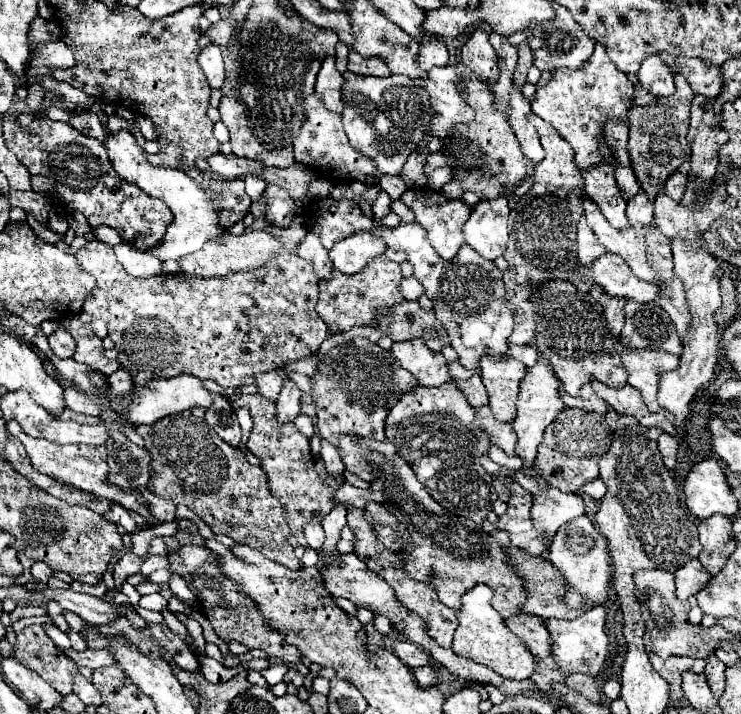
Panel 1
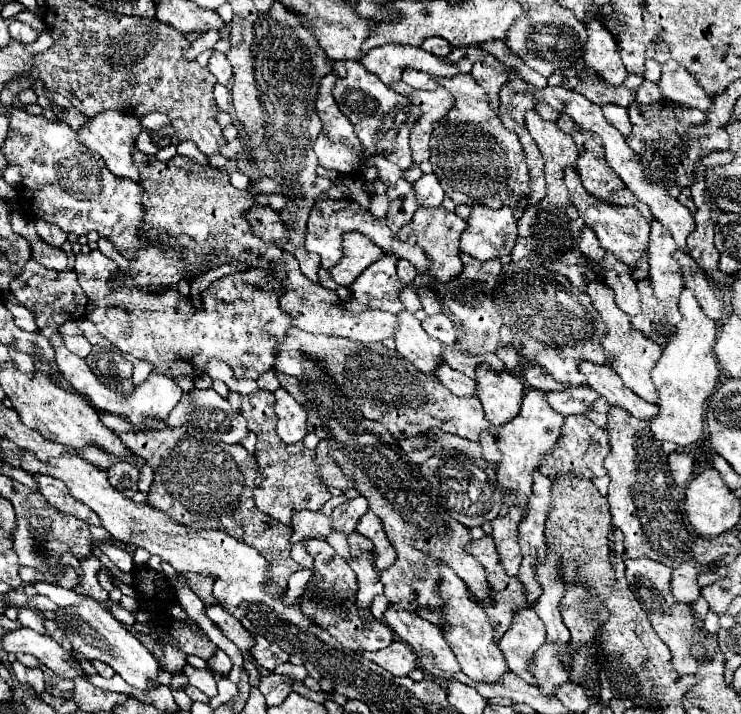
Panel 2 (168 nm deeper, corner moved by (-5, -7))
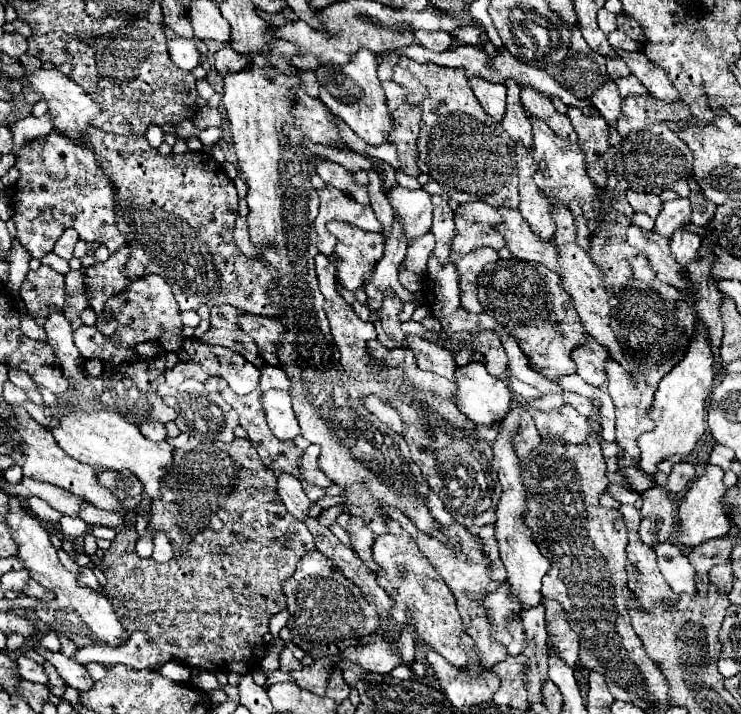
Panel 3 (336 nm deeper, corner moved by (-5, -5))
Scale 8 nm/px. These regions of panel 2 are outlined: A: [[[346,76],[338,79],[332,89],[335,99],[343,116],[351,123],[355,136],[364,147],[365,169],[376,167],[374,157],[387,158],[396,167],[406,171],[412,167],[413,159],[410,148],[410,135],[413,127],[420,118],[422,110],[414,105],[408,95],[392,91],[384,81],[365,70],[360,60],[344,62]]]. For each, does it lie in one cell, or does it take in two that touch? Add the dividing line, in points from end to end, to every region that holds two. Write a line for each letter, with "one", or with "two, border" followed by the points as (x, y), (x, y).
A: one

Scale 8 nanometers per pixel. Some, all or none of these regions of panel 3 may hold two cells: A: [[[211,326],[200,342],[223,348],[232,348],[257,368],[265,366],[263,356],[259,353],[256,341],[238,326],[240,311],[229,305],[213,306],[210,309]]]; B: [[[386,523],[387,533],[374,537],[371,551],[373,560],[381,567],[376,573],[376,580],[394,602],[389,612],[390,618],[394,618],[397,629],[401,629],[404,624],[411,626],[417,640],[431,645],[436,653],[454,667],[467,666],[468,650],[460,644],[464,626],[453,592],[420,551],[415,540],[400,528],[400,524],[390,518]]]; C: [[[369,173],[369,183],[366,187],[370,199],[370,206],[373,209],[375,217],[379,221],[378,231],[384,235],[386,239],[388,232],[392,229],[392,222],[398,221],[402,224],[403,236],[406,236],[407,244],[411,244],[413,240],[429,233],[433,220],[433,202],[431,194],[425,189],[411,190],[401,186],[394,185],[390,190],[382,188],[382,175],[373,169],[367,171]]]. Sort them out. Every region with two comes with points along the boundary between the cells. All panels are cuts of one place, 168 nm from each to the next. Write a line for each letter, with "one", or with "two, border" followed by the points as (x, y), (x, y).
A: one
B: one
C: two, border (385, 190), (386, 199), (392, 209), (394, 220)

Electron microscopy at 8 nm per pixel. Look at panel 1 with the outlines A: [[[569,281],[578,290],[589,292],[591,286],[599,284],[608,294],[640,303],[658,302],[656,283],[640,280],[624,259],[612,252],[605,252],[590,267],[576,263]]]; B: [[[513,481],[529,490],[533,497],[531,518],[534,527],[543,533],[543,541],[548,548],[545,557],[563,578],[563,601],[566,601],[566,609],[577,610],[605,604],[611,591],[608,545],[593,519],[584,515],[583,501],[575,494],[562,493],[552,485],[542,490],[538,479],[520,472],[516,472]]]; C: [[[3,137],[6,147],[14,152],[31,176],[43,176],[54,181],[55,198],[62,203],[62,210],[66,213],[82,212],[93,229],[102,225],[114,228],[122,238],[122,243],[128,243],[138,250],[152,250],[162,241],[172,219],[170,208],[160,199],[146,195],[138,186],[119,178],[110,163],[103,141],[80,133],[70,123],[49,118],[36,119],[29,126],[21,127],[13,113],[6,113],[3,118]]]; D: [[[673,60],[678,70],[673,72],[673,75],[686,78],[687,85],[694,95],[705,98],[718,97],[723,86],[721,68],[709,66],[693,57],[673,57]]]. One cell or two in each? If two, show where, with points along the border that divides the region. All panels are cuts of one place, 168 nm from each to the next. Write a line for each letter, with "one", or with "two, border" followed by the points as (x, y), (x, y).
A: one
B: two, border (583, 515), (579, 515), (564, 523), (553, 536), (548, 548)
C: one
D: one

